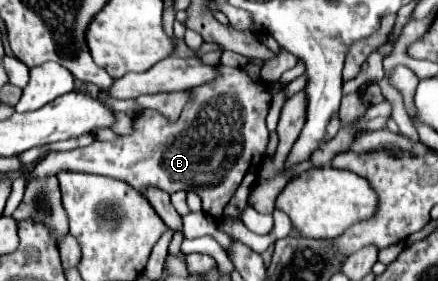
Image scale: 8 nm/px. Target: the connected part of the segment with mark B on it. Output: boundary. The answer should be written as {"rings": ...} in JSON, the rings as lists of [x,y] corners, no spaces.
{"rings":[[[218,64],[218,68],[220,68],[220,76],[216,76],[212,84],[202,84],[200,88],[190,90],[190,100],[176,122],[168,122],[166,118],[154,118],[156,116],[154,110],[144,110],[140,116],[136,116],[136,124],[132,124],[130,136],[118,136],[112,142],[94,140],[86,148],[52,152],[34,166],[34,170],[28,174],[28,180],[48,178],[70,170],[70,172],[116,178],[128,182],[138,192],[144,192],[146,186],[156,186],[168,194],[174,194],[178,190],[190,190],[202,198],[202,210],[212,218],[216,220],[240,218],[242,210],[248,206],[248,194],[252,182],[256,182],[260,164],[264,162],[264,154],[268,146],[266,114],[272,96],[266,82],[252,80],[242,68],[232,68],[224,64]]]}

